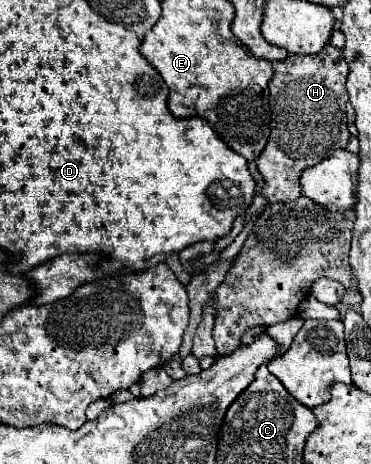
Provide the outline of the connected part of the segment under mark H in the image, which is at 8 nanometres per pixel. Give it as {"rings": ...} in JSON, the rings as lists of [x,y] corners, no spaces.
{"rings":[[[326,44],[320,54],[316,56],[298,56],[298,54],[288,54],[284,62],[274,62],[274,76],[270,80],[270,110],[272,110],[272,132],[268,138],[268,146],[264,152],[258,156],[256,164],[260,174],[266,180],[266,186],[260,190],[262,196],[268,198],[268,202],[290,202],[296,200],[302,194],[300,186],[300,174],[302,170],[322,162],[328,158],[334,150],[346,148],[350,132],[348,132],[348,118],[346,118],[346,102],[348,102],[348,92],[346,92],[346,74],[348,74],[348,64],[342,56],[342,50]]]}

